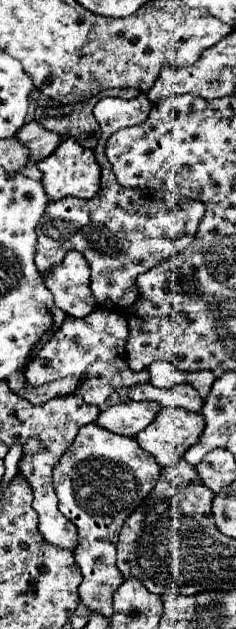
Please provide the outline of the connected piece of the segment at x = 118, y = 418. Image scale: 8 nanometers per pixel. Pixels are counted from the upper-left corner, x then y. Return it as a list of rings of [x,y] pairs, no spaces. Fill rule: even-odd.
[[[121,402],[99,412],[95,424],[121,436],[135,436],[155,420],[159,410],[161,406],[155,402]]]

